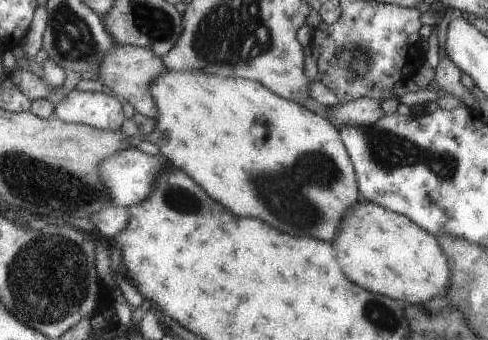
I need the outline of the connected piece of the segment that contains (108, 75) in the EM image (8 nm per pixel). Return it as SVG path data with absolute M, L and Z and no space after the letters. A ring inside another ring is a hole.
M116 44L103 59L102 67L95 72L103 84L118 98L127 100L137 112L149 118L158 118L158 104L154 99L152 84L154 80L169 69L162 57L152 50L131 45Z

